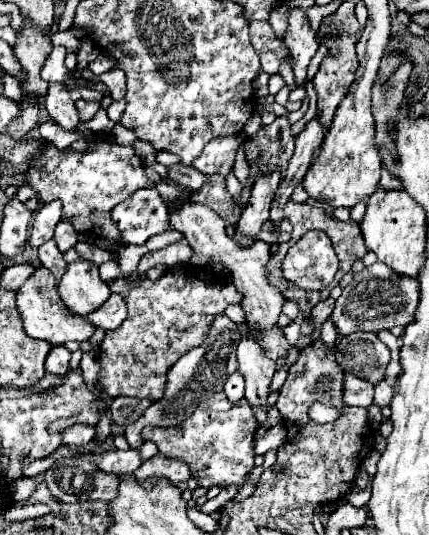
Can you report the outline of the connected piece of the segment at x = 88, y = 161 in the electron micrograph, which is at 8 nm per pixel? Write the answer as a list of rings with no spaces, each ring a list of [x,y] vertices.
[[[96,141],[92,151],[76,153],[72,149],[58,151],[46,143],[44,151],[30,163],[28,183],[40,195],[42,203],[60,199],[64,205],[64,219],[74,225],[78,233],[94,233],[102,225],[112,225],[112,207],[122,203],[132,193],[144,187],[154,187],[148,179],[142,159],[132,147],[122,147],[114,141]]]

